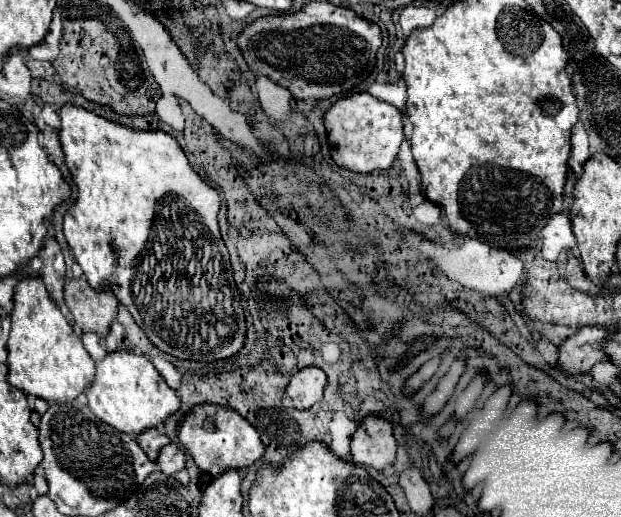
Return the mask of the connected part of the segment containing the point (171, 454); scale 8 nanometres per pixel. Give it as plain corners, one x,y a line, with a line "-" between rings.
169,443
161,449
161,455
159,459
155,461
155,465
167,473
167,475
173,475
181,469
185,469
185,453
175,445
175,443

